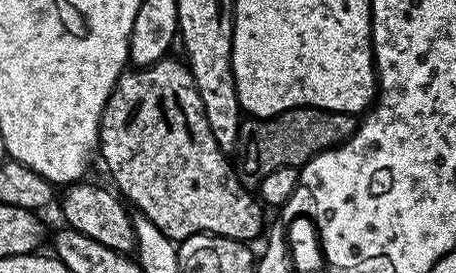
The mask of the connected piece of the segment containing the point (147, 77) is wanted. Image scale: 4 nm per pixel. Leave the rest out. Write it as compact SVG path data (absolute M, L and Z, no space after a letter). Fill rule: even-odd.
M163 58L147 68L123 71L122 77L116 82L116 86L102 111L102 121L98 123L98 142L100 145L100 156L102 152L102 160L106 163L106 168L110 171L111 178L114 179L115 185L113 184L113 187L121 193L127 205L133 206L135 209L138 207L137 211L141 215L147 216L169 240L181 242L190 236L198 235L199 232L208 232L212 236L227 236L233 240L254 242L258 235L260 235L259 237L263 235L263 205L260 203L259 197L251 189L241 184L238 180L238 173L235 172L234 165L228 159L227 153L222 152L216 142L216 138L212 138L212 130L208 126L208 118L204 114L204 102L200 102L200 94L194 88L194 79L190 69L181 59Z

